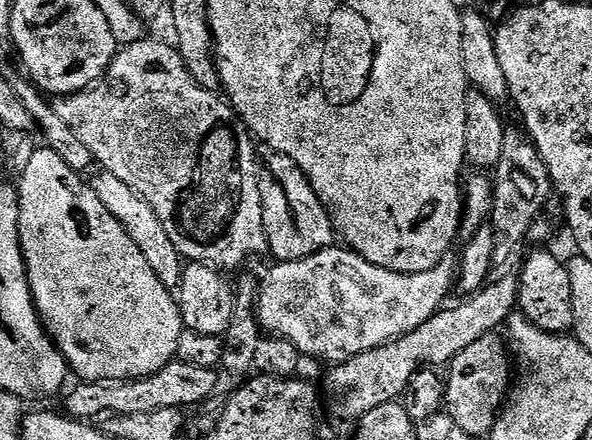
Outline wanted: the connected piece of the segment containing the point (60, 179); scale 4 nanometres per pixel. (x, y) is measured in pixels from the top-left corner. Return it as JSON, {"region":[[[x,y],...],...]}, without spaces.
{"region":[[[37,149],[31,161],[20,172],[21,187],[17,196],[17,234],[21,236],[21,253],[25,257],[25,274],[29,277],[29,292],[33,294],[33,303],[37,307],[37,313],[41,316],[42,324],[47,328],[54,344],[59,348],[62,357],[65,359],[68,370],[78,375],[78,380],[88,381],[90,384],[104,384],[106,381],[132,381],[145,379],[155,374],[171,363],[176,356],[176,346],[179,345],[179,337],[183,330],[181,322],[181,308],[178,307],[174,292],[165,287],[159,277],[147,265],[147,257],[139,253],[139,245],[131,241],[131,237],[123,229],[111,213],[99,201],[92,186],[85,183],[78,172],[70,169],[59,157],[59,153],[48,149]]]}

